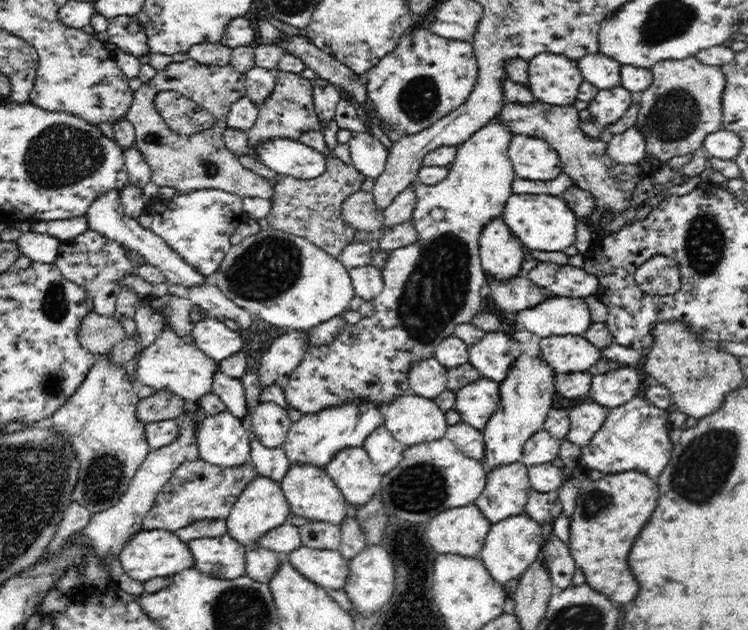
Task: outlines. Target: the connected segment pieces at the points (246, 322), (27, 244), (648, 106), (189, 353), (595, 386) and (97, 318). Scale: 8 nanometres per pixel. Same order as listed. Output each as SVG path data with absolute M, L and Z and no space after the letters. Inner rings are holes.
M214 282L200 284L201 286L187 287L192 304L199 306L202 312L211 312L214 316L222 315L238 324L239 328L250 328L254 316L246 309L238 306L215 286Z
M15 221L14 226L22 231L16 241L20 254L33 262L54 263L60 243L50 234L40 234L30 229L30 223Z
M696 57L682 60L663 60L651 69L652 85L637 95L639 111L635 127L642 132L646 140L646 153L658 162L668 161L674 157L695 154L703 150L707 134L718 132L723 128L722 94L727 86L727 78L721 67L704 65Z
M168 323L160 336L137 356L134 377L156 391L166 390L181 396L188 403L197 403L200 398L212 392L212 378L219 370L218 362L206 356L190 340L178 337Z
M618 365L614 370L593 376L588 396L591 401L612 409L641 393L641 383L634 368Z
M90 311L78 325L78 342L96 356L108 353L126 338L125 328L113 316L102 316Z

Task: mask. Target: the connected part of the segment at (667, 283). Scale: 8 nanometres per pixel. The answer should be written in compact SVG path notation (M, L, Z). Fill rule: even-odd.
M656 255L635 270L635 282L646 294L666 296L680 291L680 271L673 258Z

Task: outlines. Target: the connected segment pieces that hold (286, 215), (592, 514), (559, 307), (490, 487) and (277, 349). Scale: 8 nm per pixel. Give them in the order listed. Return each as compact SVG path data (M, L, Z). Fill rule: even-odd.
M333 154L326 158L325 170L316 178L296 180L282 176L278 179L273 186L274 194L270 198L272 208L267 220L270 228L305 238L333 257L338 257L344 247L352 242L356 231L341 218L341 206L346 197L361 190L366 178L353 164L345 164Z
M637 470L606 475L599 480L587 478L580 483L575 512L569 522L569 550L592 589L615 603L636 598L640 586L628 568L630 548L646 526L658 504L658 484Z
M552 297L516 313L516 322L541 338L583 336L593 323L584 298Z
M521 460L488 470L486 487L475 505L491 524L525 514L531 490L527 472L527 466Z
M294 330L276 338L260 358L256 369L260 375L260 386L265 387L281 382L300 364L308 351L308 339L305 330Z

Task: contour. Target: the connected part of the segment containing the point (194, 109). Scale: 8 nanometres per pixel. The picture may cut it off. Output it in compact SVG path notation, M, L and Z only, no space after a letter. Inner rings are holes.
M172 90L158 93L154 106L170 130L180 135L193 135L216 123L214 116L197 102Z

